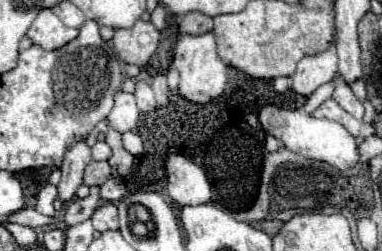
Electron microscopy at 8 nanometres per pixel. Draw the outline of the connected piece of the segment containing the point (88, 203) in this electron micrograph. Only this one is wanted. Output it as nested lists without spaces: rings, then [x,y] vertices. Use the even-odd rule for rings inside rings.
[[[92,185],[88,197],[84,197],[84,199],[74,197],[70,203],[66,203],[64,225],[72,227],[72,225],[78,225],[78,223],[90,219],[90,215],[94,213],[94,209],[98,205],[100,205],[100,185]]]

